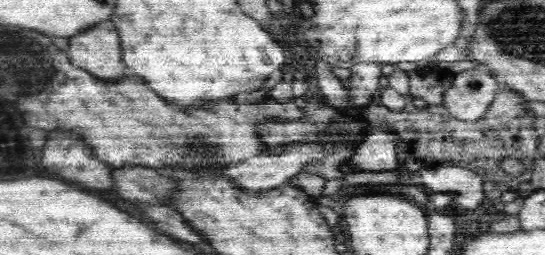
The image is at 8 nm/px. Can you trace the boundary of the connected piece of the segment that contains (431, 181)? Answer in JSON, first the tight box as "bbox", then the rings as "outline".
{"bbox":[412,166,485,210],"outline":[[[460,166],[422,168],[412,173],[413,186],[428,186],[436,192],[450,194],[460,210],[474,210],[485,199],[484,175]]]}

